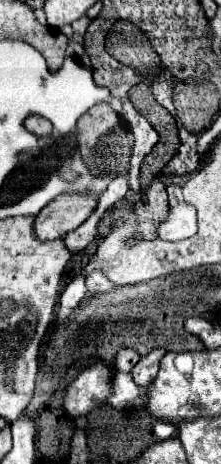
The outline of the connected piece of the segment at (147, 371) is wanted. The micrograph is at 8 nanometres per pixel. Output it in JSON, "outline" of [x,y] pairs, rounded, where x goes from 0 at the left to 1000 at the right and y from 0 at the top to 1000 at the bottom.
{"outline":[[[692,750],[692,754],[674,759],[674,767],[647,767],[647,772],[602,789],[593,810],[602,810],[602,819],[611,819],[620,832],[656,836],[656,832],[683,828],[683,819],[701,815],[701,806],[710,806],[710,797],[719,797],[719,776],[729,776],[738,767],[747,767],[747,754],[738,754],[738,750]]]}

